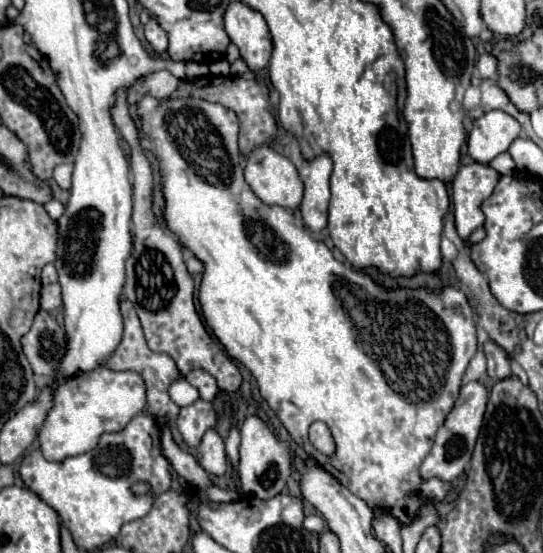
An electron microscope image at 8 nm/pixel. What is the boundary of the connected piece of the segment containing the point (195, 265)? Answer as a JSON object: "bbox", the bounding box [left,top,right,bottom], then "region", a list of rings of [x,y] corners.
{"bbox":[184,250,204,276],"region":[[[186,250],[184,252],[184,262],[186,262],[186,266],[188,266],[188,272],[194,276],[194,274],[198,274],[198,272],[202,272],[204,270],[204,264],[190,252],[190,250]]]}

